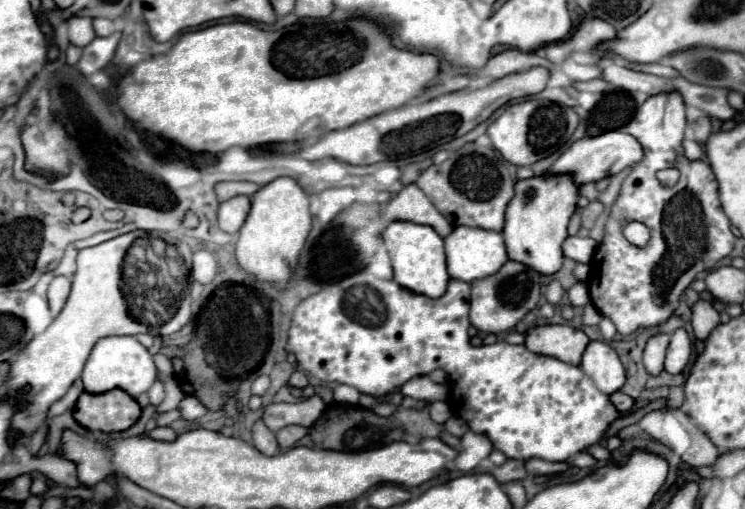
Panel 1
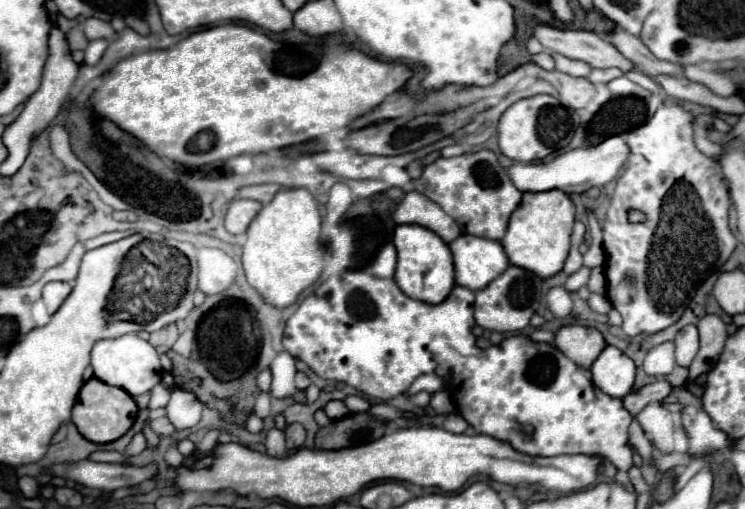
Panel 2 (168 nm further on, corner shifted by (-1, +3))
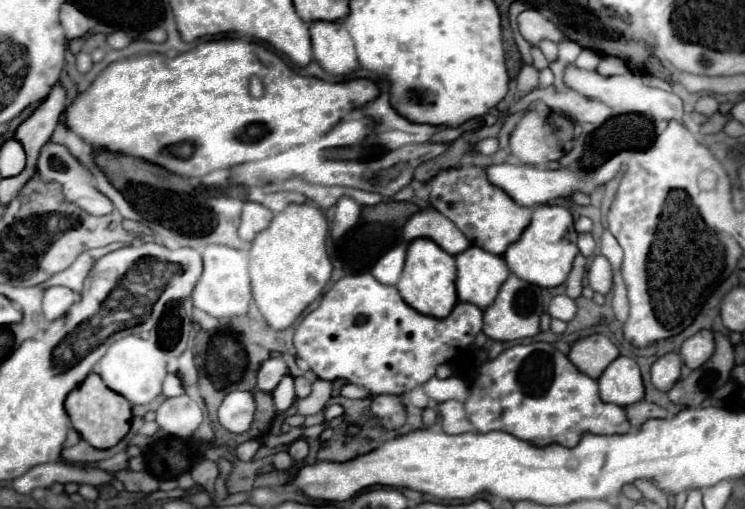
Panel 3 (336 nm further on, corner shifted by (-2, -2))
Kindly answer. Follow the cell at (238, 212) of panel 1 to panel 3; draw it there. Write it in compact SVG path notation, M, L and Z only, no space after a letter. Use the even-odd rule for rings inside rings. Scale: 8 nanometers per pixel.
M247 201L241 213L241 223L239 223L239 237L243 241L253 241L253 237L263 231L263 227L267 227L267 223L271 223L271 219L275 217L273 211L267 211L267 207L259 205L259 203L251 203Z

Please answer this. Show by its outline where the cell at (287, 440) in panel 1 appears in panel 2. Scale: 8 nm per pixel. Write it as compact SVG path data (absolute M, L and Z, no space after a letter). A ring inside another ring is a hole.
M290 424L284 434L286 434L286 446L288 446L288 450L302 448L302 444L306 440L306 430L304 430L302 424Z

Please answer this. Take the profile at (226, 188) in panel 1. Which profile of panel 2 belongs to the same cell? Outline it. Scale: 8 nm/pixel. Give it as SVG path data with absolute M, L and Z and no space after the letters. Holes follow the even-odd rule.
M260 184L260 186L246 186L238 190L238 198L250 198L250 200L258 200L262 204L270 202L270 198L274 198L274 194L282 190L282 186L278 184Z

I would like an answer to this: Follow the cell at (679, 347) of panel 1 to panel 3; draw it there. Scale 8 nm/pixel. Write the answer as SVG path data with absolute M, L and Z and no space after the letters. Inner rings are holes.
M699 331L683 341L679 353L689 369L699 369L713 355L713 349L713 331Z

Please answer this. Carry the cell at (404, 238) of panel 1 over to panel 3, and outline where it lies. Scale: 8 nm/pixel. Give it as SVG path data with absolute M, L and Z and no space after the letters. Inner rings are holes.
M413 239L407 245L407 259L405 259L405 267L397 283L397 289L403 295L405 303L415 311L423 315L433 315L439 319L447 317L457 303L455 259L447 255L437 243L431 243L431 239Z

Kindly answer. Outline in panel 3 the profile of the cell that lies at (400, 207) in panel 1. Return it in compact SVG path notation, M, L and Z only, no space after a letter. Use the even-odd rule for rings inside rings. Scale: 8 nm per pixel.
M421 209L411 215L403 227L403 237L405 241L413 241L417 237L433 239L449 255L457 255L469 247L467 237L455 227L455 223L435 209Z

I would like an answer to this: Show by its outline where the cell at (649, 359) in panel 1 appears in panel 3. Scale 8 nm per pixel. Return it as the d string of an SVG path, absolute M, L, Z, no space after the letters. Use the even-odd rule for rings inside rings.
M667 353L651 365L651 381L661 391L667 391L679 379L679 373L681 373L679 353Z

